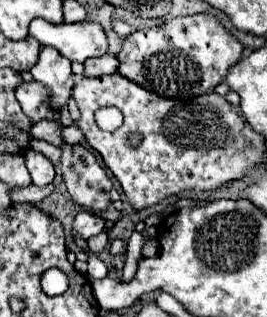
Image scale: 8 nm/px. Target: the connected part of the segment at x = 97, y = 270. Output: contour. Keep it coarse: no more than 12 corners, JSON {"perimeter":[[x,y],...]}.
{"perimeter":[[76,243],[89,254],[87,278],[92,283],[107,276],[108,268],[90,252],[87,243]]}

